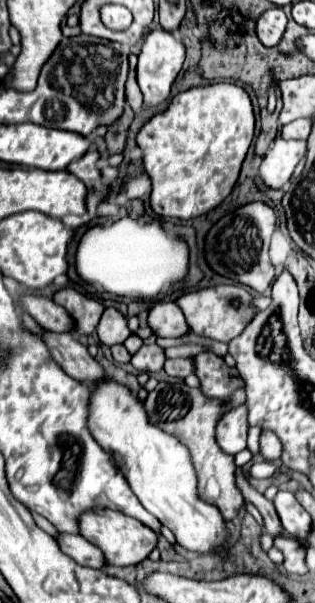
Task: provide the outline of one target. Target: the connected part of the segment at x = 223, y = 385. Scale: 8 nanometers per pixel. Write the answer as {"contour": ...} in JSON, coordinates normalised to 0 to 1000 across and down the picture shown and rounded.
{"contour":[[[638,585],[619,592],[625,625],[638,629],[638,648],[657,658],[683,658],[695,665],[721,665],[752,642],[771,642],[771,629],[759,615],[727,609],[683,585]]]}

